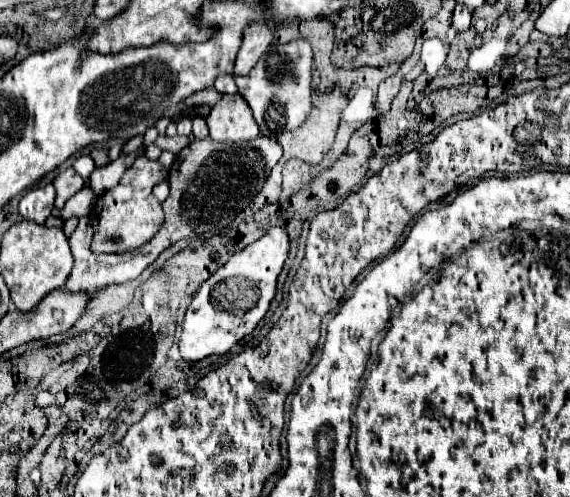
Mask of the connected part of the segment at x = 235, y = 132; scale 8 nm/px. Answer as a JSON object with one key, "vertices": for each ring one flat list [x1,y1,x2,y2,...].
{"vertices":[[222,95,206,117,214,141,250,141,260,135,248,103,236,95]]}

